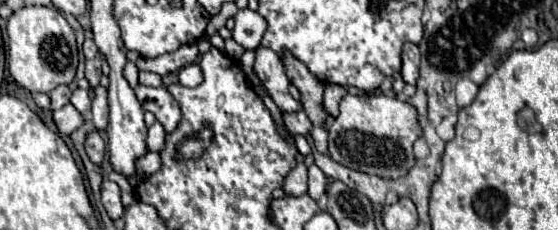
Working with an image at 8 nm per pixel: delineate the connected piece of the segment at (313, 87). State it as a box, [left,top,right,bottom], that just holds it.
[283,52,329,154]

